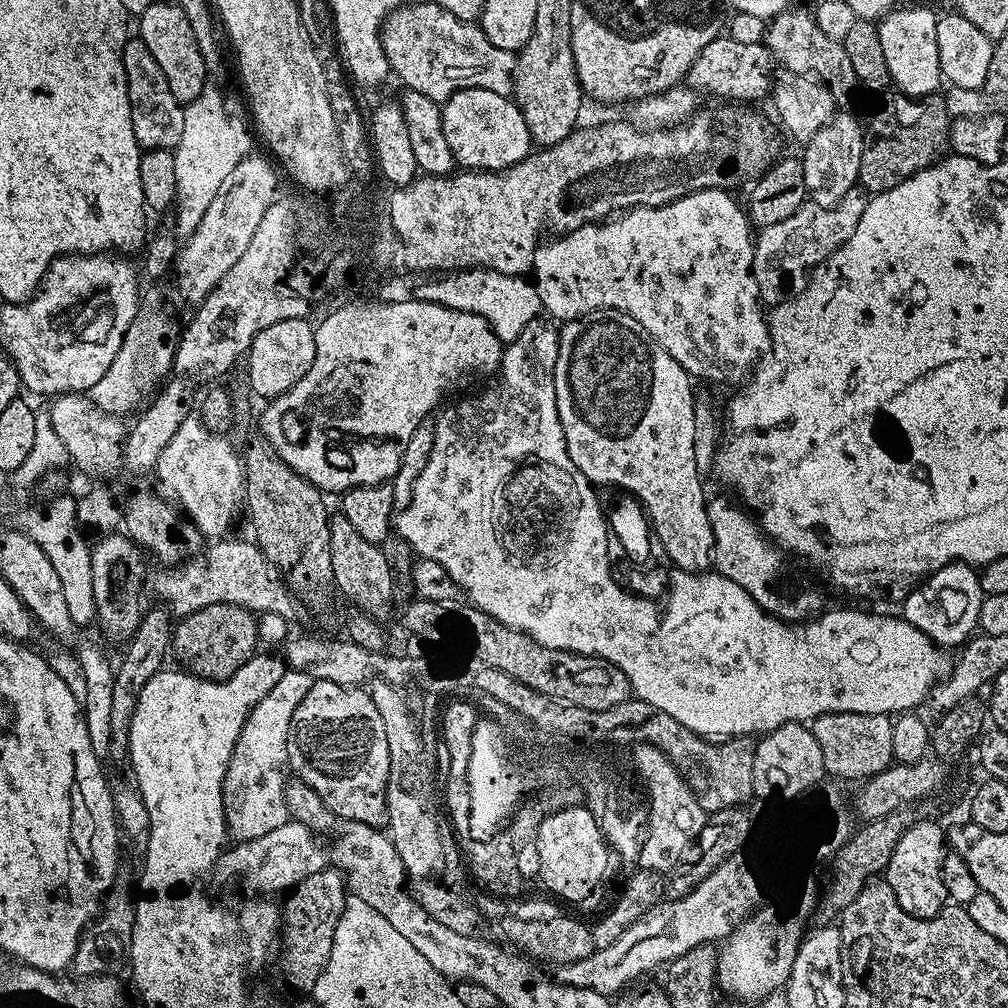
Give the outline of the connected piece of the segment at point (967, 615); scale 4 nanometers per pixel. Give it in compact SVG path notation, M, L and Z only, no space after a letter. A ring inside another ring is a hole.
M953 562L933 572L905 595L900 610L902 618L922 630L933 643L943 648L963 645L979 627L983 592L979 573L964 562Z

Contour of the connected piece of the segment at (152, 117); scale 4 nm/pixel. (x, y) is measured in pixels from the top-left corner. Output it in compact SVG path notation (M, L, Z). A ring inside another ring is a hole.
M129 38L124 44L122 66L126 70L126 82L130 94L130 118L134 122L134 138L141 149L171 148L175 149L182 138L182 122L184 121L184 105L174 98L170 85L166 82L166 74L162 74L162 66L146 42L139 38Z

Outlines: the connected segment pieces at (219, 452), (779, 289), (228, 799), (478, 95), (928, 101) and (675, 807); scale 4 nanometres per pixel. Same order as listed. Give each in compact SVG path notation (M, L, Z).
M189 414L174 438L161 450L156 462L154 476L160 479L160 488L165 492L161 493L179 505L183 515L196 525L204 538L227 537L228 527L236 511L239 508L241 511L246 496L244 465L231 443L233 441L228 436L206 430L199 415Z
M855 186L832 208L805 202L792 217L759 229L752 249L752 277L760 291L761 301L775 306L807 288L810 273L819 269L824 260L858 230L858 222L868 207L869 197Z
M285 669L276 676L278 683L255 705L235 743L234 754L223 779L224 820L229 835L237 841L261 837L282 826L290 818L284 798L286 775L283 768L290 756L290 737L294 710L315 684L304 671Z
M460 90L444 101L440 113L450 154L454 154L461 169L501 172L522 162L533 151L532 135L515 99L494 94L494 90Z
M892 90L884 98L880 109L872 116L871 140L861 158L858 184L868 194L889 192L894 186L903 184L906 178L919 174L924 168L933 167L937 159L949 151L950 115L943 95L913 98L899 90Z
M637 744L630 754L639 765L639 783L647 784L652 796L649 802L649 836L638 857L639 867L662 874L677 867L684 858L684 851L691 844L693 847L706 823L706 813L692 793L692 787L684 781L679 767L672 763L672 757L662 754L662 750L658 750L653 744Z

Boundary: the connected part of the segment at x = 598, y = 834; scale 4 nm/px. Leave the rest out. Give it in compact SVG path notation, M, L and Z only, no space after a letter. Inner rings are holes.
M564 808L561 812L549 811L541 828L536 832L534 852L540 863L540 880L556 896L576 904L584 900L600 884L608 872L610 849L604 838L601 821L584 808Z

